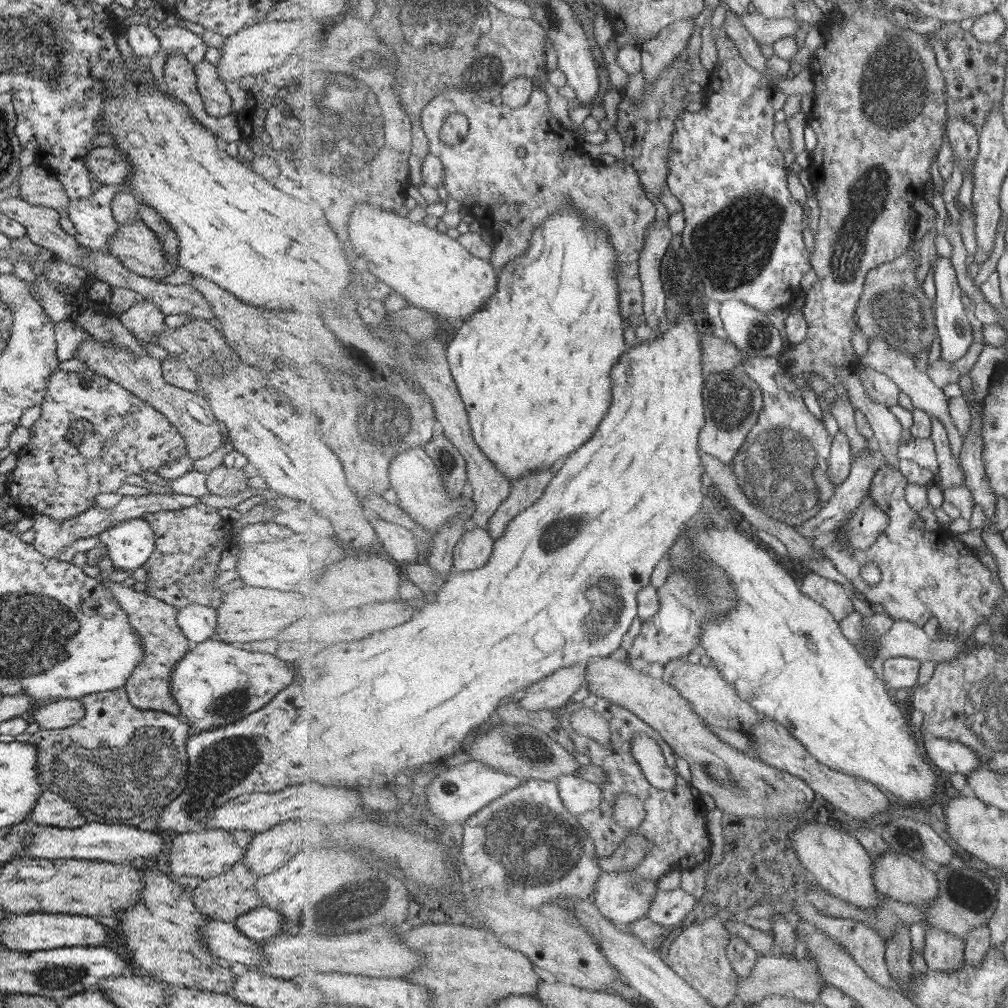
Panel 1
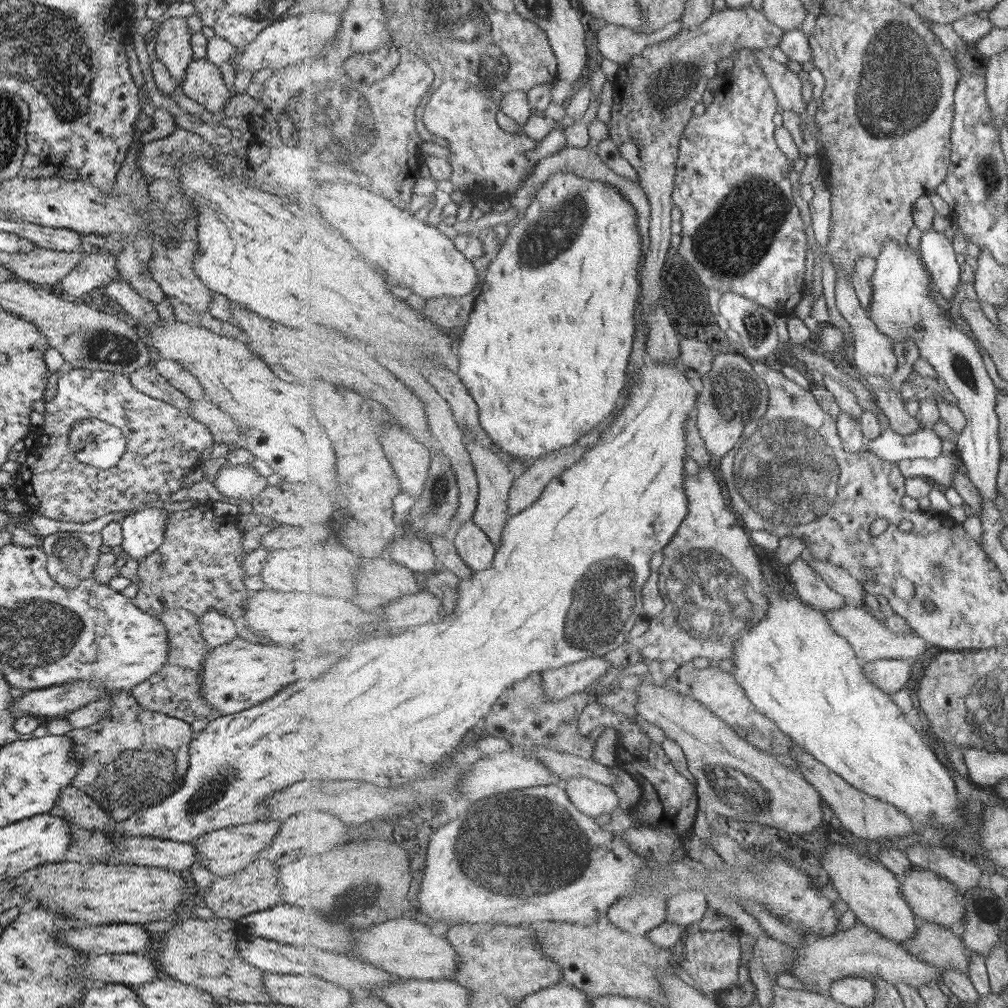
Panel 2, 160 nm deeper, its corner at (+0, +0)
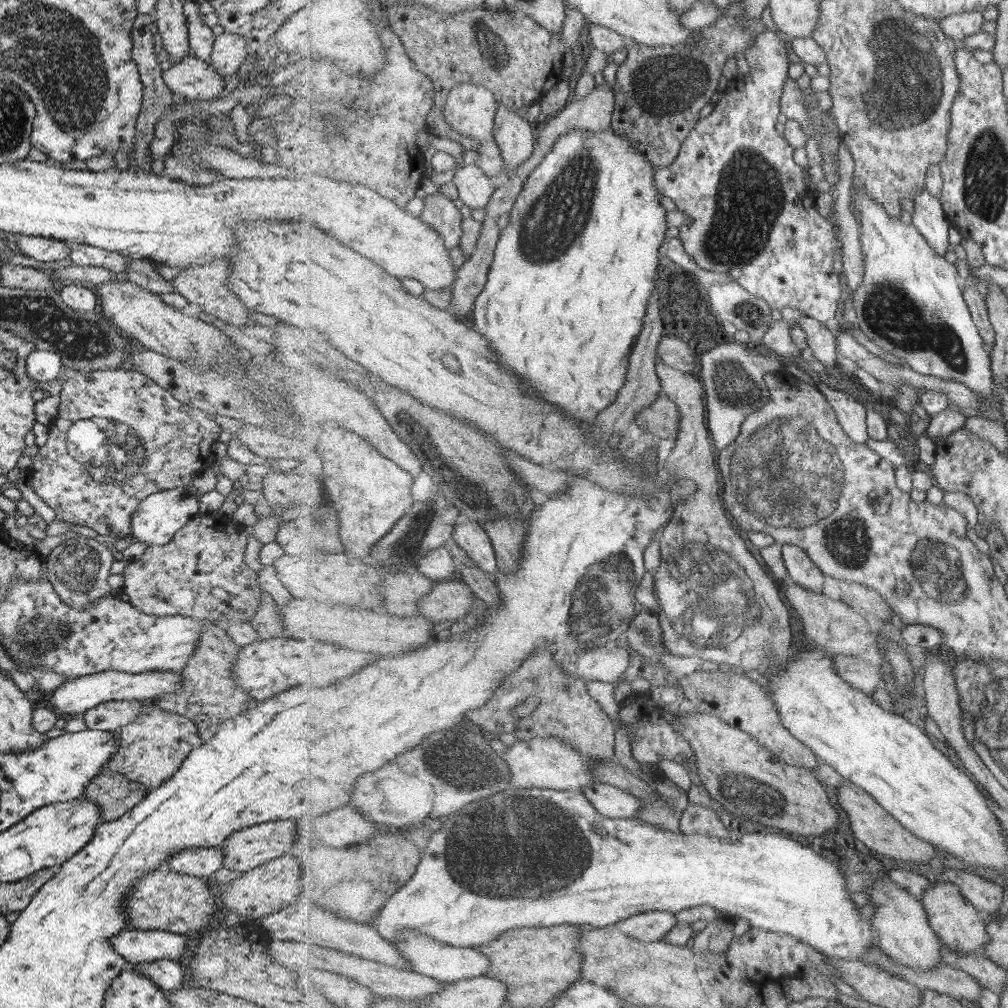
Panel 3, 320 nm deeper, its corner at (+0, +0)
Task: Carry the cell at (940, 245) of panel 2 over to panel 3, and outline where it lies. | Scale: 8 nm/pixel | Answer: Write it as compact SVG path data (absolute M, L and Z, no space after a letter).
M925 188L915 194L914 213L912 214L912 224L921 232L923 238L931 244L931 248L939 254L945 256L949 248L949 230L952 225L947 218L947 214L938 198L935 198L931 191Z

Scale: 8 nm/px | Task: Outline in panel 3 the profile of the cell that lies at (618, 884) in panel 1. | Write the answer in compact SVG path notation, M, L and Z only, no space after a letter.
M655 910L636 914L620 921L617 926L635 940L651 942L664 940L678 924L676 913Z

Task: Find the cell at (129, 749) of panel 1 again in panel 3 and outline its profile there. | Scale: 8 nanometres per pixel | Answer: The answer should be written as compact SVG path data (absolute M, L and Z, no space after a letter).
M145 702L133 722L110 732L118 738L119 751L109 757L109 761L101 767L101 773L117 773L130 781L141 784L146 794L159 786L163 780L177 771L185 756L202 744L197 728L191 720L179 714L159 710L154 704Z

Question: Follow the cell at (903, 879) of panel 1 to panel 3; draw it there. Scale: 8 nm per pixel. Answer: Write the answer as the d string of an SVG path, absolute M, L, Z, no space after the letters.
M942 877L936 878L930 882L921 902L930 916L930 925L951 950L960 954L983 952L984 944L990 942L986 915L964 897L959 885Z

